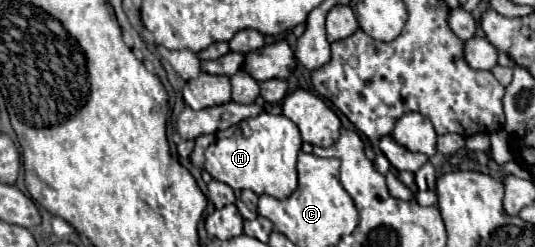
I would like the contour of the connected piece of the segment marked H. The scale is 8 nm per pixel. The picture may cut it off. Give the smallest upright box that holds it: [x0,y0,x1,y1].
[206,112,302,200]

